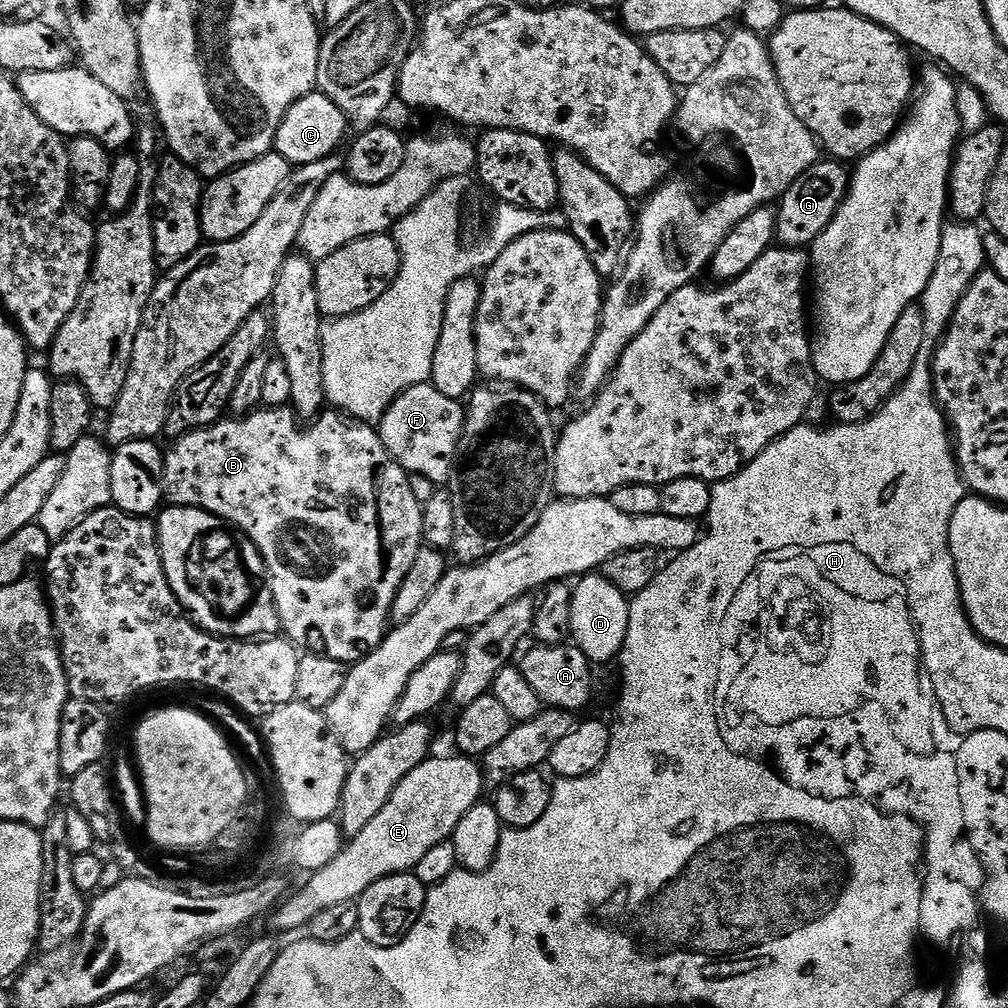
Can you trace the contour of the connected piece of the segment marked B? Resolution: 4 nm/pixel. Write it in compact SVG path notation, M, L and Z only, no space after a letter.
M288 406L261 407L239 418L232 418L236 420L228 419L221 418L209 428L199 428L186 433L173 443L176 445L172 449L164 452L164 494L167 503L177 508L200 508L203 512L214 514L221 522L228 523L229 520L233 529L240 528L236 530L254 542L268 568L268 585L274 594L274 606L278 610L283 635L297 646L304 646L308 640L307 647L313 652L349 666L357 664L358 661L366 659L375 648L380 647L389 631L392 603L410 566L414 566L414 558L422 546L424 510L421 502L414 498L409 473L384 449L379 431L373 425L366 424L363 420L353 420L346 412L325 410L304 426L301 432L299 426L301 427L302 421Z

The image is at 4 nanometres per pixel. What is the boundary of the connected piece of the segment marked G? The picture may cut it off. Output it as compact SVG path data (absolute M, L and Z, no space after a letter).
M821 158L817 160L814 166L810 166L810 170L806 170L806 174L802 174L790 186L790 190L786 190L786 194L780 197L778 207L776 208L776 238L775 243L785 248L803 248L807 249L811 244L823 234L826 226L830 226L830 222L838 214L838 210L842 206L842 202L848 196L848 185L850 183L850 172L841 161L835 158Z

